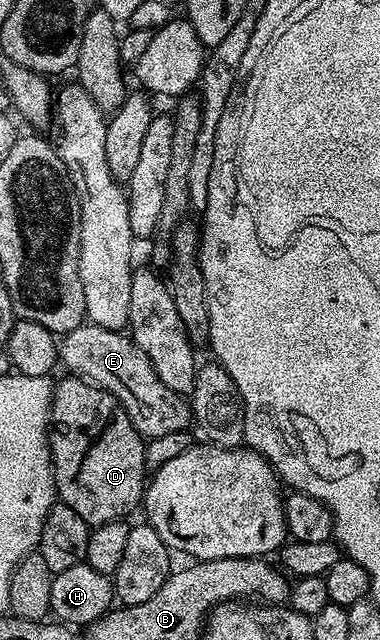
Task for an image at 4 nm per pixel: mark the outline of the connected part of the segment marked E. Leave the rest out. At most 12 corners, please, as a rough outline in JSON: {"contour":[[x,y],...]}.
{"contour":[[122,331],[59,340],[68,373],[110,392],[144,438],[181,432],[190,403]]}

